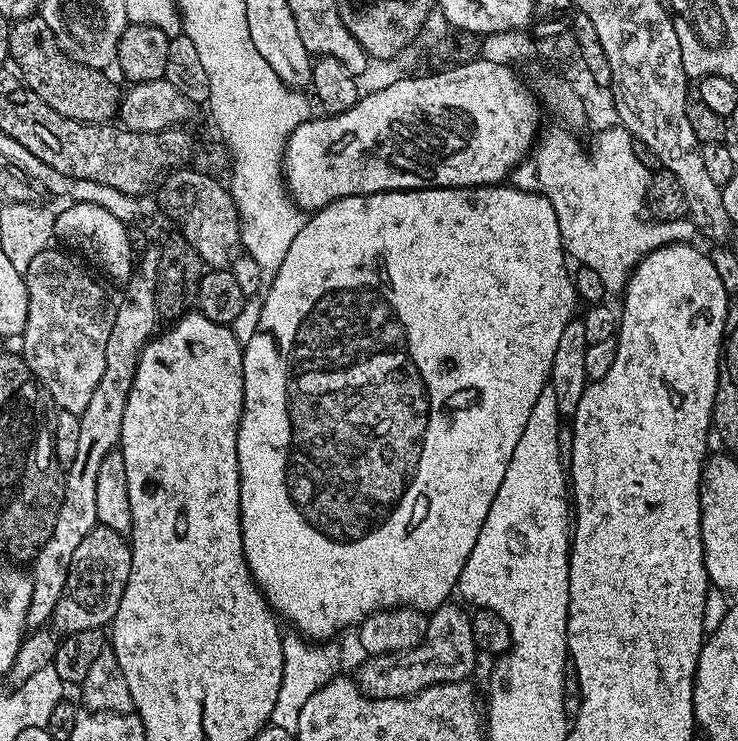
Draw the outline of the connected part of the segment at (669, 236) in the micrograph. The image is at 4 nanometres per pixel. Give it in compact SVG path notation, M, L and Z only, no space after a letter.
M623 126L615 127L597 134L596 141L588 148L588 156L580 149L579 142L571 137L573 135L569 131L545 131L534 151L517 164L510 177L511 187L537 192L550 198L550 206L554 206L554 214L558 214L558 230L565 253L573 261L576 259L577 265L597 272L602 278L605 293L608 294L623 293L624 287L628 285L628 277L644 256L667 244L687 244L695 241L698 236L692 220L657 220L649 215L646 201L650 168L640 161L639 154L635 152L638 144L632 133Z

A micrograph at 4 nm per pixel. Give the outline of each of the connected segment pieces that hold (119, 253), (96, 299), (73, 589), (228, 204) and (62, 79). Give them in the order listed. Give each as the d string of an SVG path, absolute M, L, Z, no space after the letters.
M75 202L69 203L67 206L69 208L59 209L56 212L55 239L69 244L69 246L64 246L71 249L73 253L81 252L85 256L83 259L93 269L101 268L110 279L120 280L119 282L128 281L132 277L134 267L134 253L128 237L129 225L114 218L114 214L110 214L110 210L104 210L102 206Z
M52 246L45 248L22 272L28 287L22 355L40 387L47 392L49 401L61 412L81 416L94 395L98 381L102 379L102 370L106 370L106 342L110 338L110 326L114 326L116 313L113 301L108 301L103 286L91 276L93 273L83 263L75 264L67 251L55 252L54 249Z
M99 526L92 528L90 534L82 538L78 550L74 550L70 574L66 578L66 590L62 590L62 598L58 598L58 606L50 621L51 627L57 633L67 634L111 625L122 602L131 565L132 546L125 533Z
M185 166L170 172L157 191L161 208L178 222L179 233L194 246L204 264L211 269L229 267L239 251L242 231L231 189L223 181Z
M39 14L15 21L10 27L8 55L24 84L50 106L71 120L83 124L106 124L117 115L122 88L99 68L82 66L60 51L50 26Z

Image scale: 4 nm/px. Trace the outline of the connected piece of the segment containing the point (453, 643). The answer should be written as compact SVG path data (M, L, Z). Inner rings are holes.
M449 602L428 616L424 640L405 652L391 652L377 656L365 655L360 669L354 672L364 695L378 698L402 698L418 694L435 684L467 681L476 668L478 649L472 633L472 617L455 602Z

